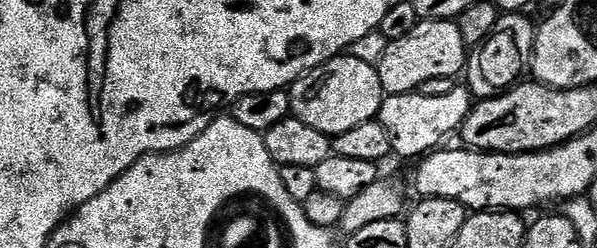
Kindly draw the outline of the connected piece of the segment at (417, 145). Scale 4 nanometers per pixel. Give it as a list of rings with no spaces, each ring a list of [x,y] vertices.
[[[457,85],[450,93],[438,97],[426,97],[419,93],[410,95],[390,95],[380,106],[378,116],[382,129],[390,137],[393,152],[404,159],[419,160],[421,157],[437,150],[447,135],[455,136],[472,112],[474,96],[467,86]]]

